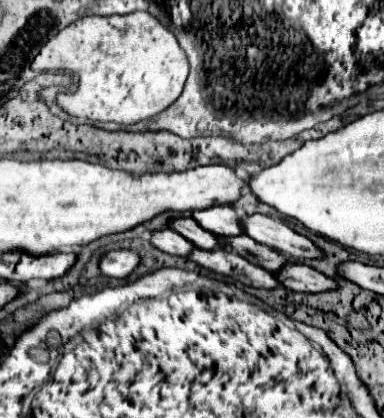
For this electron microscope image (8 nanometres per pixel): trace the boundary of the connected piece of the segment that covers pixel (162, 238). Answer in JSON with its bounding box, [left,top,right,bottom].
[150,228,194,258]

